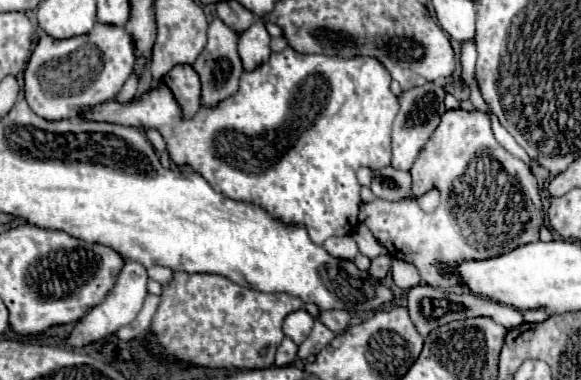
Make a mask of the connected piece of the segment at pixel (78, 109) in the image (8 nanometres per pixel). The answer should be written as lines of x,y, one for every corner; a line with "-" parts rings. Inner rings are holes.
96,24
88,34
68,40
42,36
24,70
24,96
34,114
58,122
80,118
86,110
112,100
132,74
134,44
118,26

